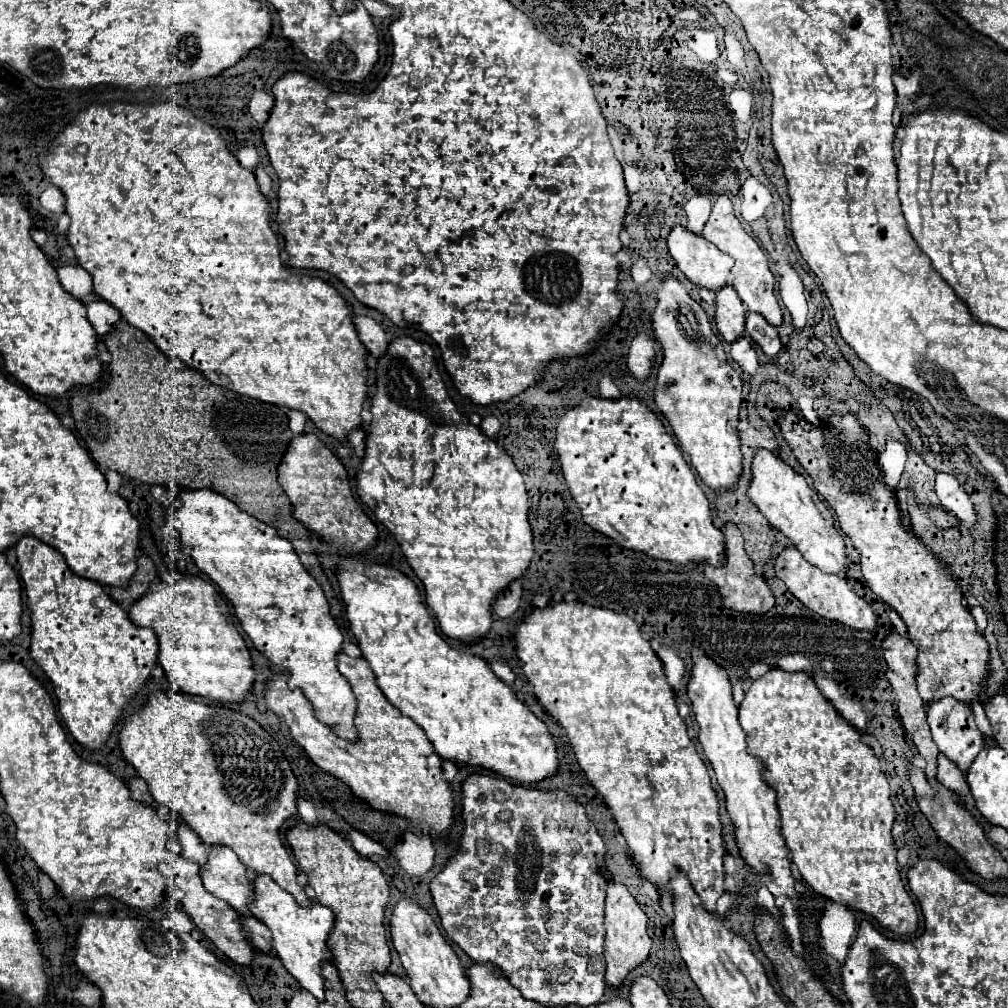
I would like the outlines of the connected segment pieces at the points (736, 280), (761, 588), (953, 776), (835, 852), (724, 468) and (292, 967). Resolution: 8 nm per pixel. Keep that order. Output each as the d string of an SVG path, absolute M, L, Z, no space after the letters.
M726 194L718 196L718 200L716 200L716 204L712 208L712 214L710 214L710 218L708 218L706 226L704 226L702 236L706 240L710 240L712 244L716 244L722 252L726 252L726 254L730 254L734 258L734 266L730 270L730 284L738 292L738 296L744 302L744 306L748 310L752 310L752 312L762 314L770 324L780 326L780 322L782 322L782 308L780 308L780 304L776 300L776 294L774 294L776 278L770 272L768 258L762 252L762 248L758 246L758 242L742 228L740 220L734 216L732 202L730 202L730 198Z
M726 522L722 532L726 536L724 564L714 568L714 566L710 566L710 562L702 562L704 576L710 578L710 582L714 582L718 586L720 594L724 596L724 604L728 608L738 610L738 612L746 612L746 614L766 614L774 606L774 594L772 594L768 582L762 576L756 574L754 564L750 562L750 558L744 550L744 538L742 538L740 530L732 522Z
M944 754L938 756L938 774L936 774L936 778L938 778L946 788L958 792L960 798L962 798L962 802L964 802L964 798L966 798L966 794L968 794L968 784L966 784L966 780L964 780L962 772L958 772L958 766L954 766L954 764L950 762L950 758L946 758Z
M770 668L764 676L752 680L750 688L744 692L744 700L740 702L740 726L748 736L748 750L750 754L754 754L756 758L762 758L764 766L766 766L766 782L770 782L770 786L774 786L776 790L776 804L780 810L780 822L782 822L782 836L786 840L786 846L790 848L790 856L792 862L798 866L802 878L822 896L840 902L844 906L854 906L856 910L862 910L870 916L874 916L884 928L896 932L896 934L912 934L918 928L918 912L914 906L914 900L910 898L910 894L906 892L900 872L898 872L898 864L896 864L896 844L892 840L892 822L894 822L894 806L892 806L892 798L890 798L890 786L888 780L884 776L884 772L880 770L880 762L874 756L872 746L868 746L862 740L862 732L858 728L854 728L850 722L846 722L838 710L820 694L820 690L816 688L816 682L806 674L806 672L784 672L782 668Z
M668 274L662 278L660 288L654 292L656 308L652 312L652 330L654 338L658 340L662 348L662 364L656 374L656 388L654 388L654 402L658 410L664 414L668 424L672 426L680 446L684 452L688 452L692 466L698 470L698 476L704 484L708 484L714 490L720 488L734 488L738 482L738 476L742 472L742 452L738 442L738 408L740 408L740 394L742 394L742 378L738 370L734 370L728 362L728 356L724 352L724 346L720 338L712 332L710 320L704 312L704 308L692 300L692 296L686 292L682 282Z
M256 874L252 880L252 902L250 912L268 926L272 932L272 946L276 956L282 960L284 968L318 1000L324 1000L324 980L320 976L322 960L332 960L328 948L328 932L334 924L334 914L330 908L312 902L310 906L298 906L292 894L284 892L268 874Z

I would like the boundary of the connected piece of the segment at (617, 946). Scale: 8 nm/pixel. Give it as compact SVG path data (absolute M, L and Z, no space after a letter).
M610 880L606 886L606 914L604 914L604 928L606 928L604 960L606 960L606 982L608 984L620 986L626 974L648 958L652 940L646 932L646 922L648 922L648 916L638 906L634 896L628 892L628 888L620 882Z

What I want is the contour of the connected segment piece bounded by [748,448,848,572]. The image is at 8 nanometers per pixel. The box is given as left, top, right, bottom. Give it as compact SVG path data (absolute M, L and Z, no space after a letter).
M766 448L756 450L752 460L752 480L748 486L748 494L754 506L758 506L758 510L762 512L762 516L776 530L786 534L810 564L818 566L822 572L848 570L844 540L834 528L832 512L824 506L816 490L808 486L806 478L798 474L792 466L788 466L780 456Z

